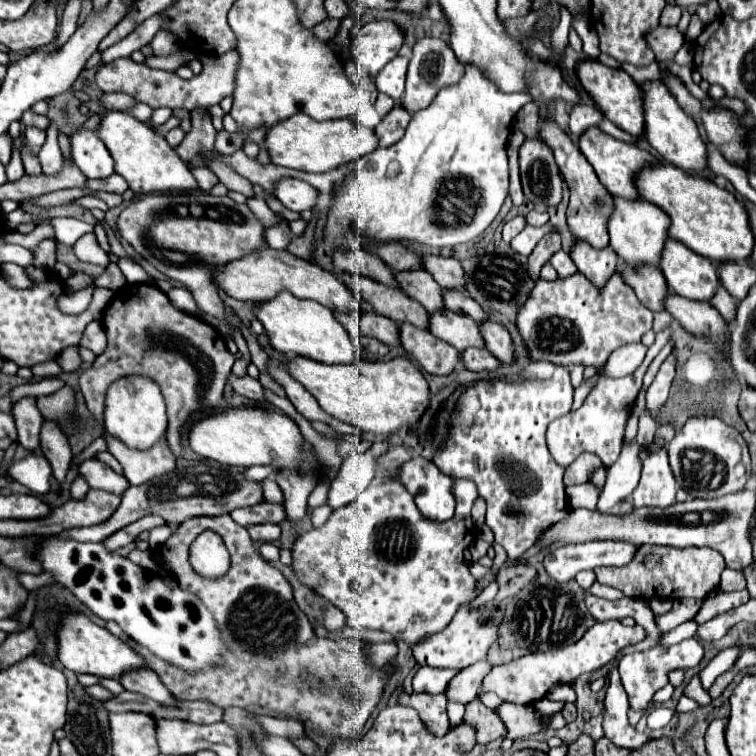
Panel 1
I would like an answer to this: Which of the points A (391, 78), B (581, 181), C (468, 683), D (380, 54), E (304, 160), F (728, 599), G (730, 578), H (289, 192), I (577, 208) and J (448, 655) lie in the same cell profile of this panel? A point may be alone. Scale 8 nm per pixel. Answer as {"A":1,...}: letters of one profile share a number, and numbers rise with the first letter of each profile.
{"A":1,"B":2,"C":3,"D":4,"E":5,"F":6,"G":7,"H":8,"I":2,"J":9}

